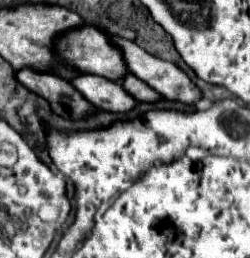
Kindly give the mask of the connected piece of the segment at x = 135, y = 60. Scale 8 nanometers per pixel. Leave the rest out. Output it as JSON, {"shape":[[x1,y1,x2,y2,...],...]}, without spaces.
{"shape":[[110,35,110,39,118,47,122,47,130,73,148,83,166,99,180,101,184,105,194,105,196,99,202,99,200,89,178,65,162,61,150,53,144,53,144,49,138,49,138,45,134,45,132,41,120,41,120,37,114,35]]}

